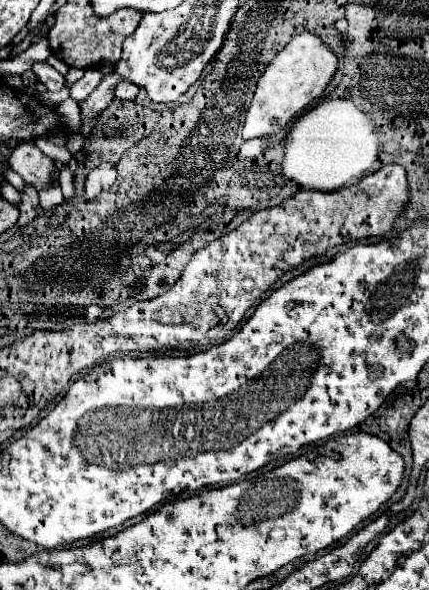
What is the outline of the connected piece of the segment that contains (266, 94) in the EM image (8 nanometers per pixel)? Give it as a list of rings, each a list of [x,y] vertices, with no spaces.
[[[302,32],[294,36],[286,44],[286,48],[268,64],[266,72],[258,80],[252,106],[246,114],[246,126],[242,130],[244,140],[268,138],[278,134],[312,100],[322,96],[336,70],[338,70],[338,56],[334,56],[334,50],[326,46],[316,32]]]

